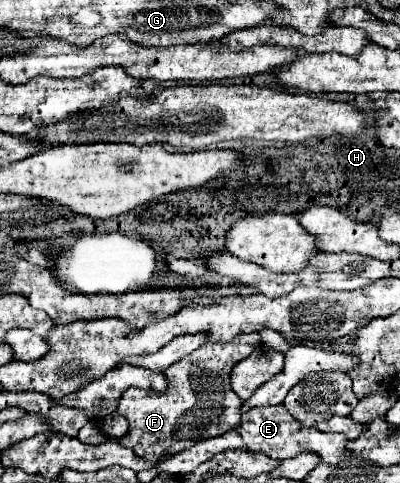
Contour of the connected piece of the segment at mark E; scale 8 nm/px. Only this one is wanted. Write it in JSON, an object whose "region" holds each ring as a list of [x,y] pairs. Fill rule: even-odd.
{"region":[[[283,404],[277,406],[255,406],[247,412],[243,412],[241,426],[237,432],[243,436],[247,448],[251,452],[263,452],[275,460],[285,460],[285,458],[295,458],[301,452],[317,452],[325,464],[337,466],[345,464],[351,460],[351,450],[347,450],[347,436],[345,434],[327,434],[319,432],[315,428],[305,428],[301,426]]]}

